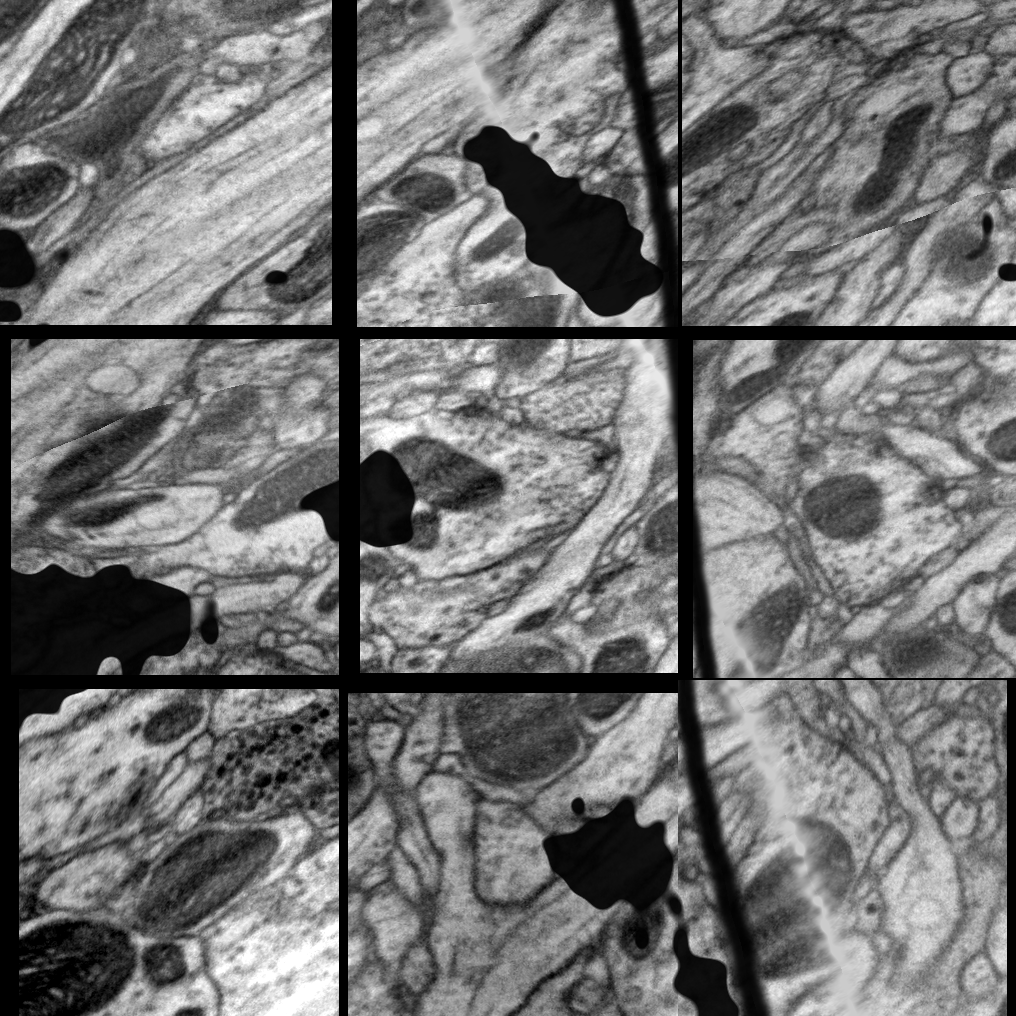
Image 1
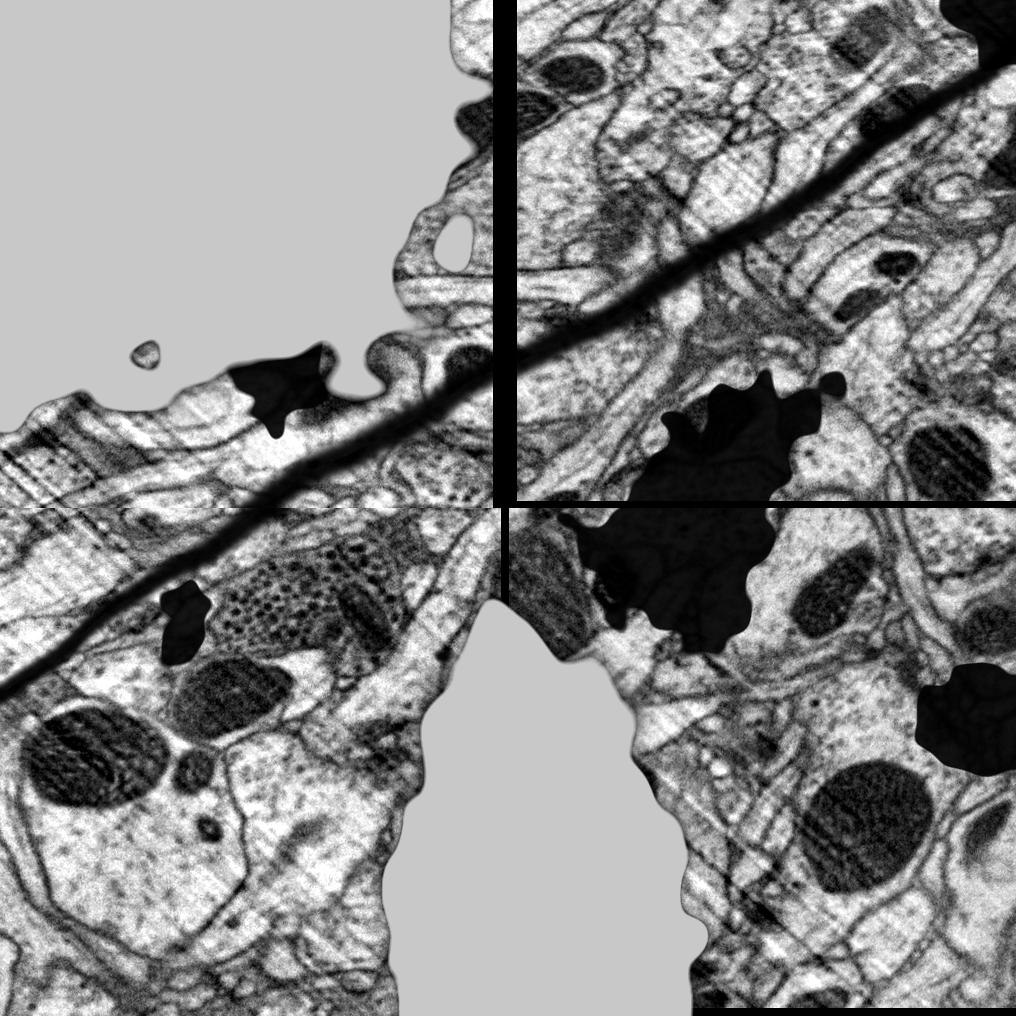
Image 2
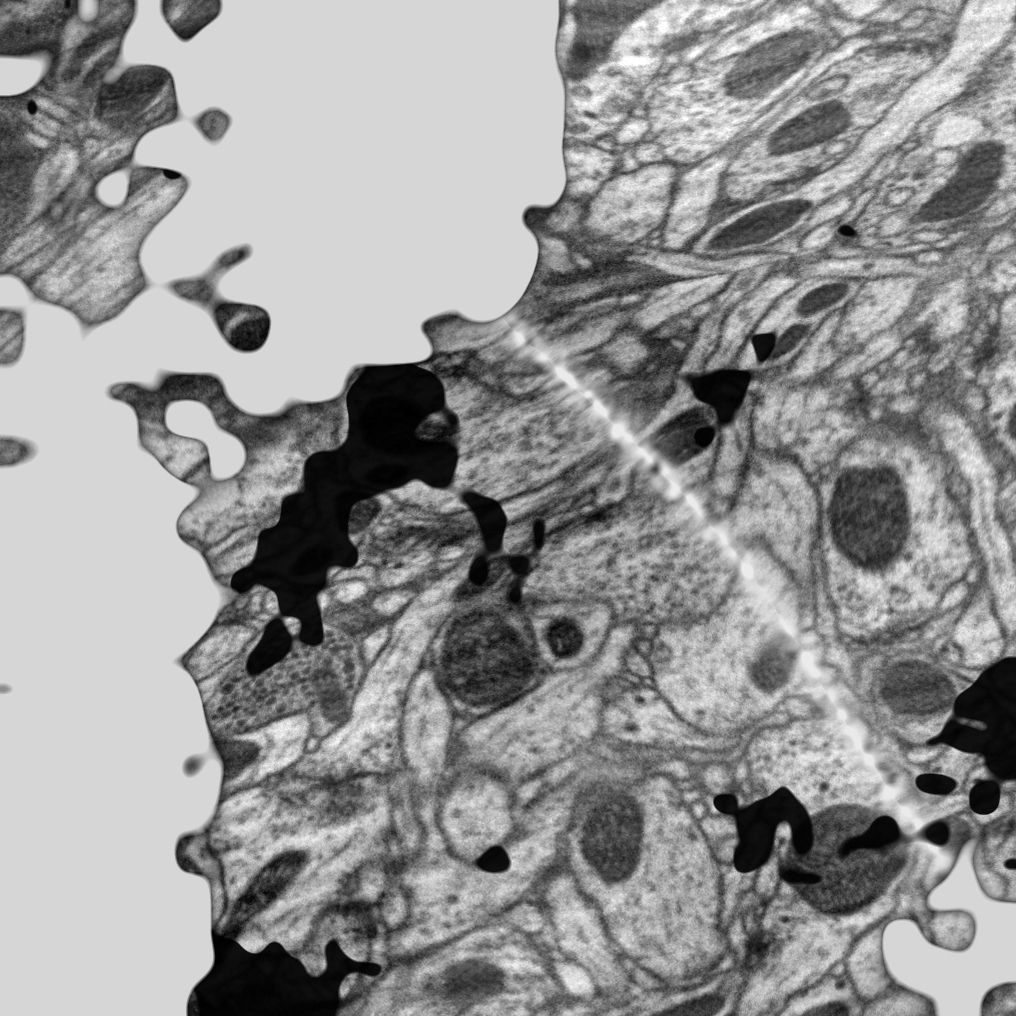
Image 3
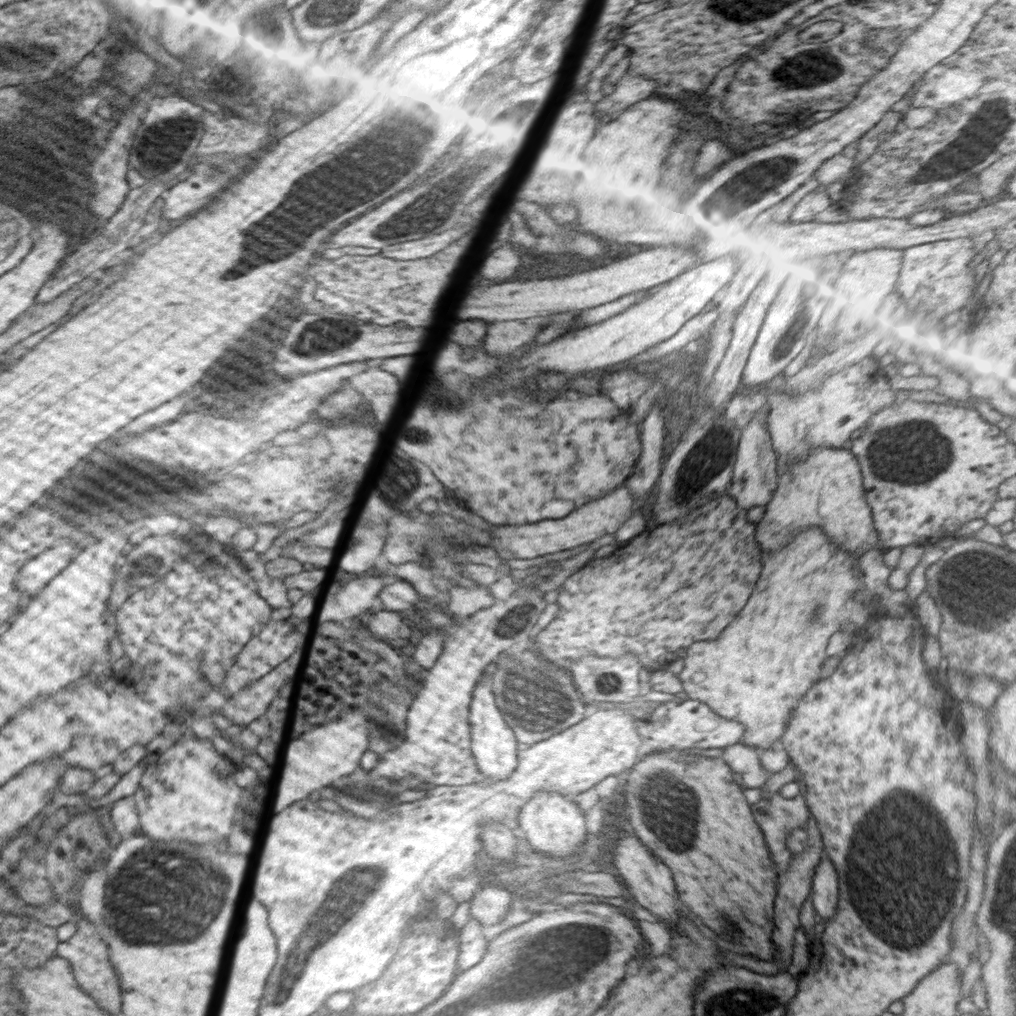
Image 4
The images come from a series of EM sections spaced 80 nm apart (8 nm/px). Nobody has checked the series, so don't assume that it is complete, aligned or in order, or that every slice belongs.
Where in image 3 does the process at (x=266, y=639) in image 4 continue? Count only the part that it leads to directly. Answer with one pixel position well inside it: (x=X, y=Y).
(x=225, y=642)

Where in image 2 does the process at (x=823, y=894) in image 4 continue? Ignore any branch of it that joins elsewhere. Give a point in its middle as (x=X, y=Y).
(x=781, y=834)

